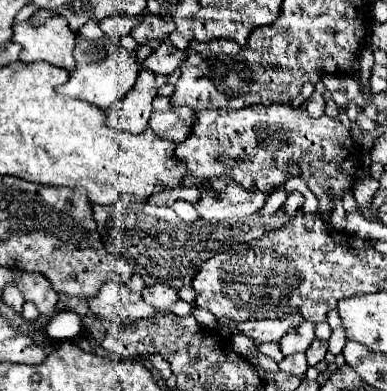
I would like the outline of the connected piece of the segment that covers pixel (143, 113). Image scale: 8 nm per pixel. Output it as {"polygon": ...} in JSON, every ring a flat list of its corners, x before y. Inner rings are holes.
{"polygon":[[141,71,135,87,125,95,125,99,109,109,109,125,129,133,143,133,151,117,151,101,155,93,155,75,151,71]]}

